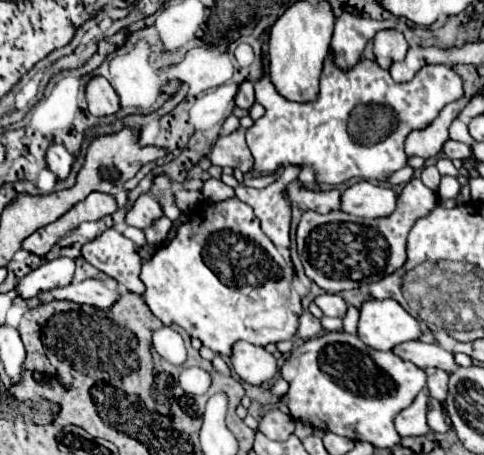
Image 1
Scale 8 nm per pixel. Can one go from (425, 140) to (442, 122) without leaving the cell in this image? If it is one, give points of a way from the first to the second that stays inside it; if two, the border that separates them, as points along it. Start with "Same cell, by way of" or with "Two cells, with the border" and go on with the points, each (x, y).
Same cell, by way of (433, 131)

